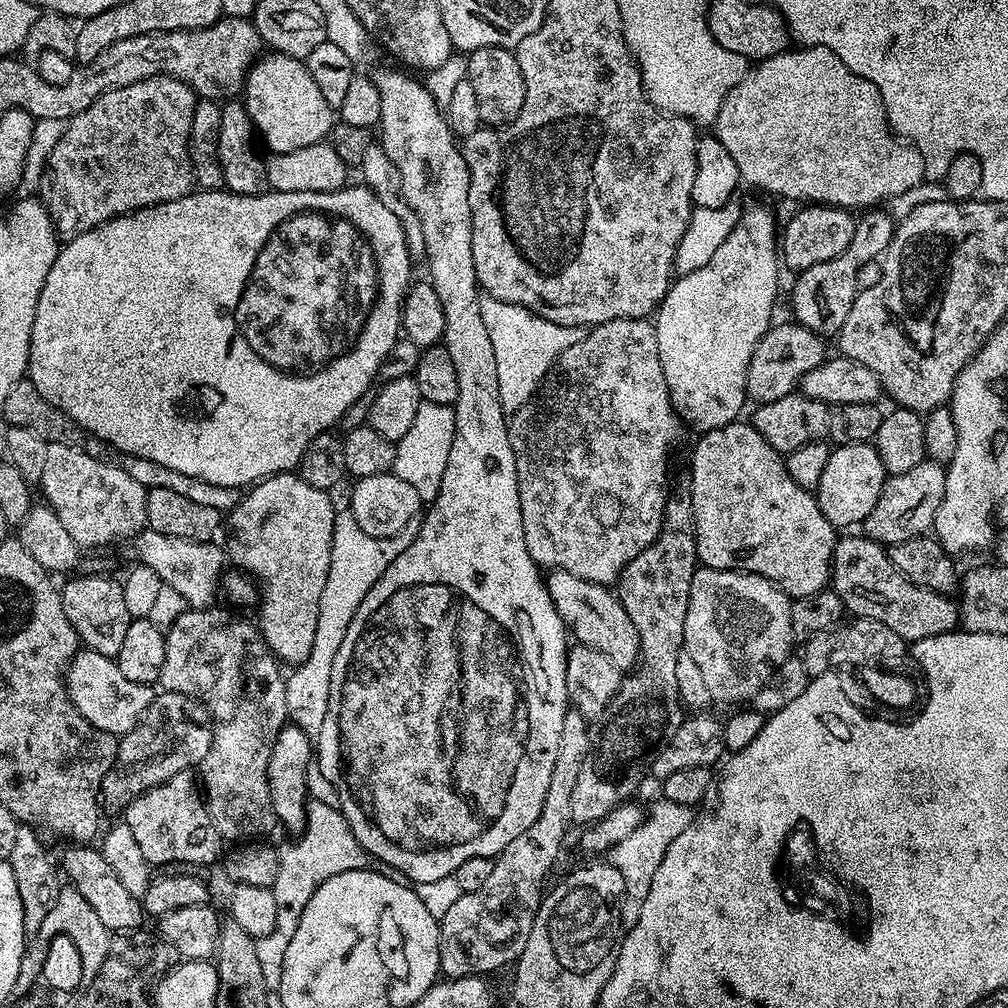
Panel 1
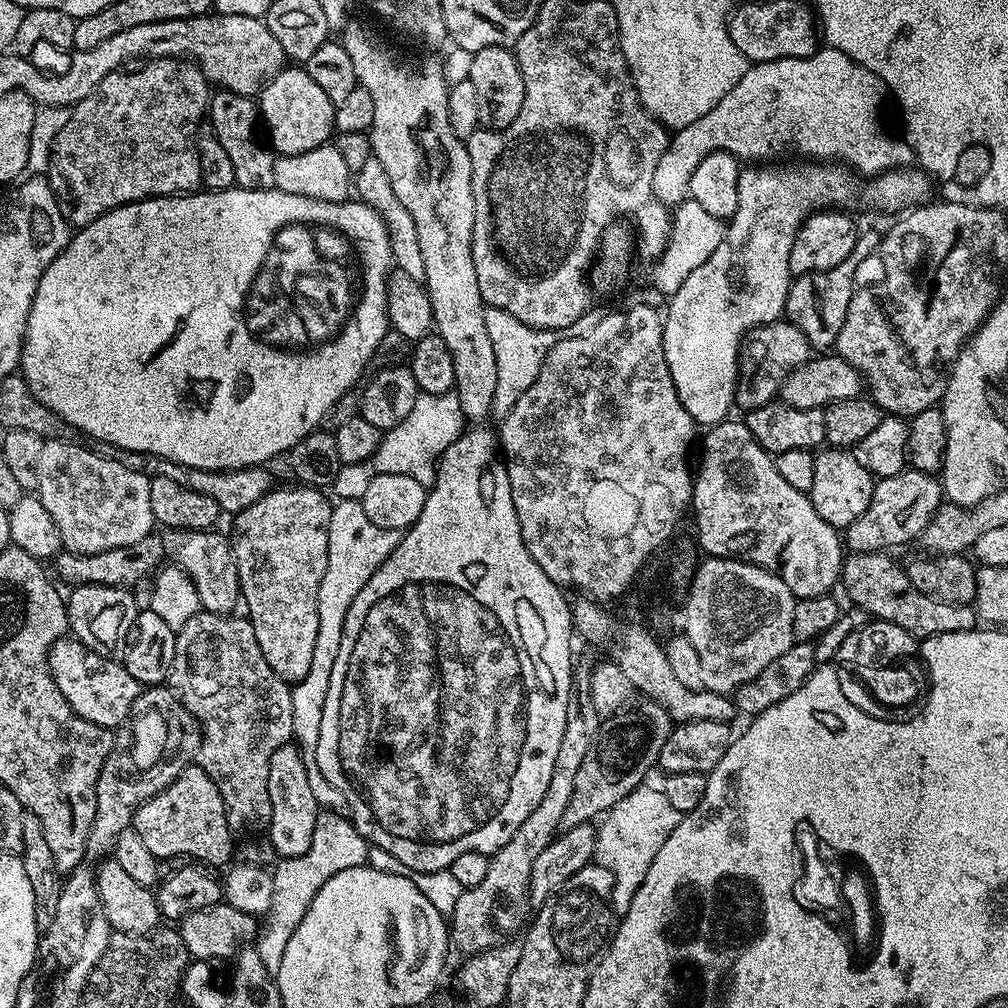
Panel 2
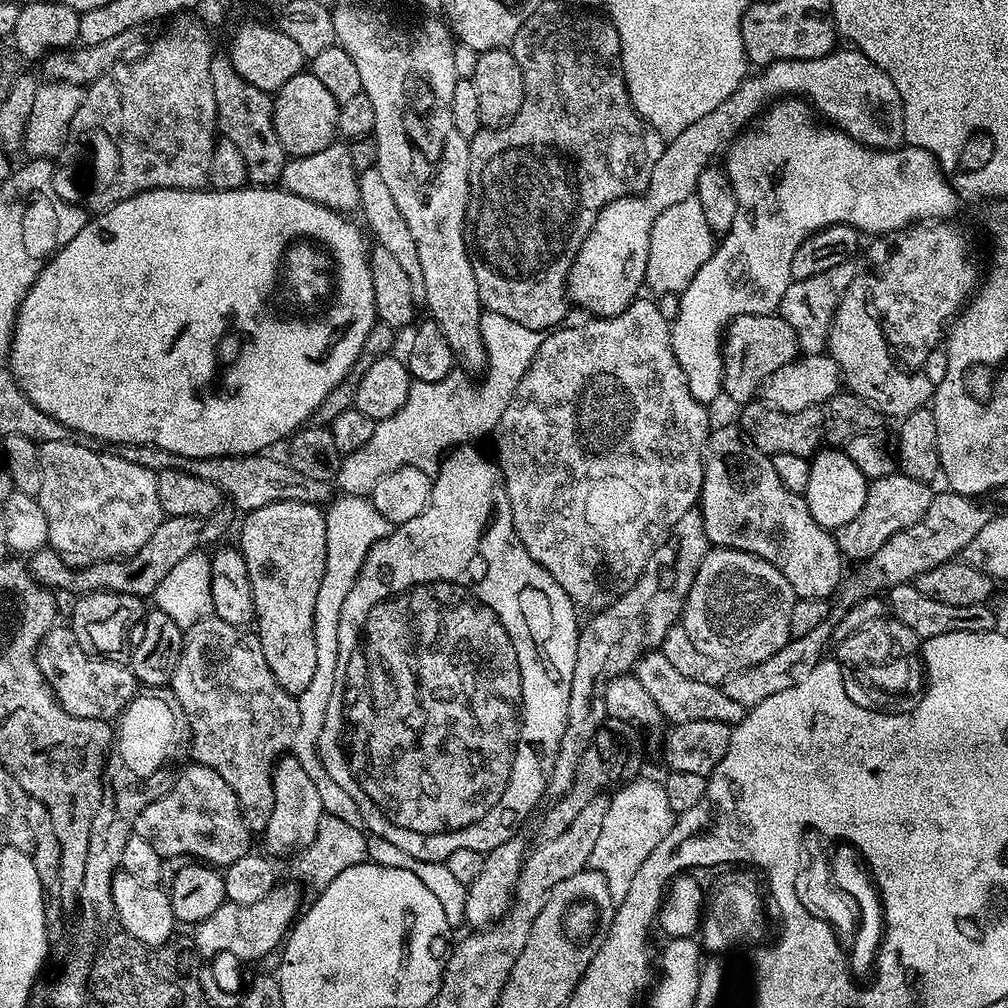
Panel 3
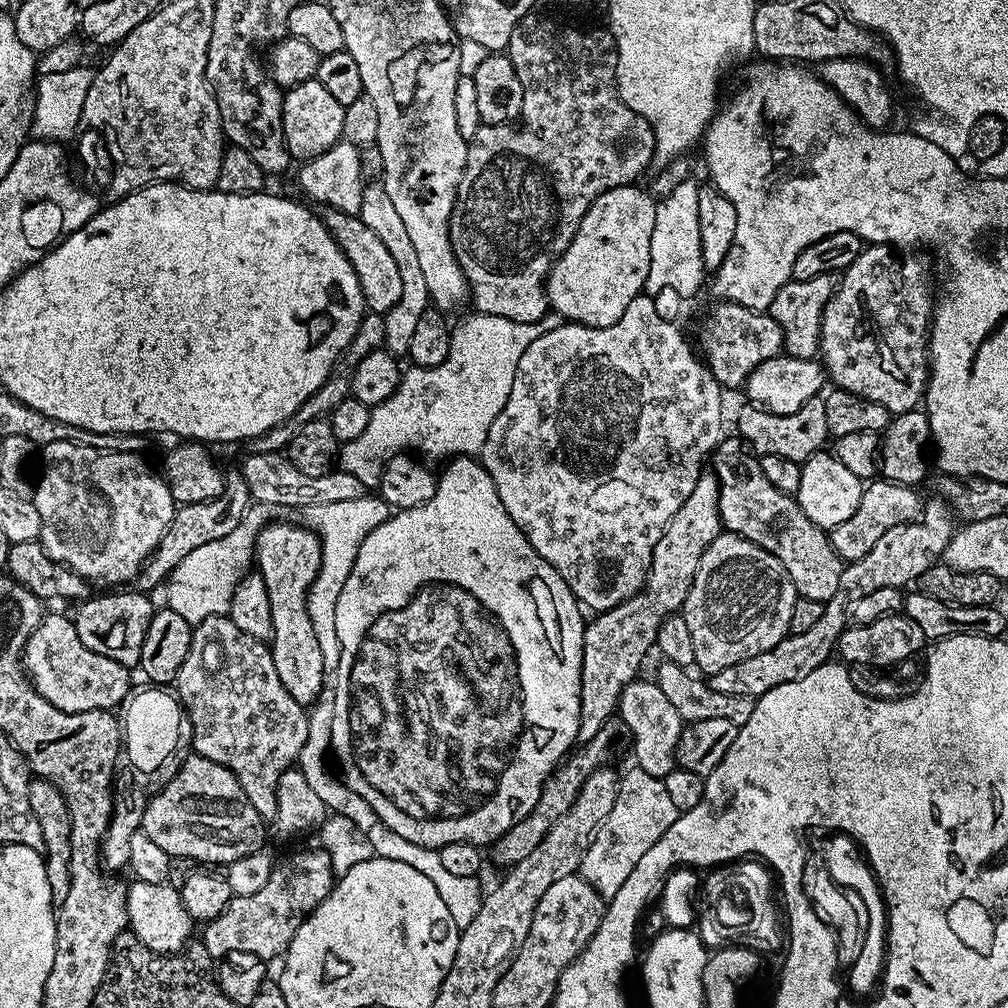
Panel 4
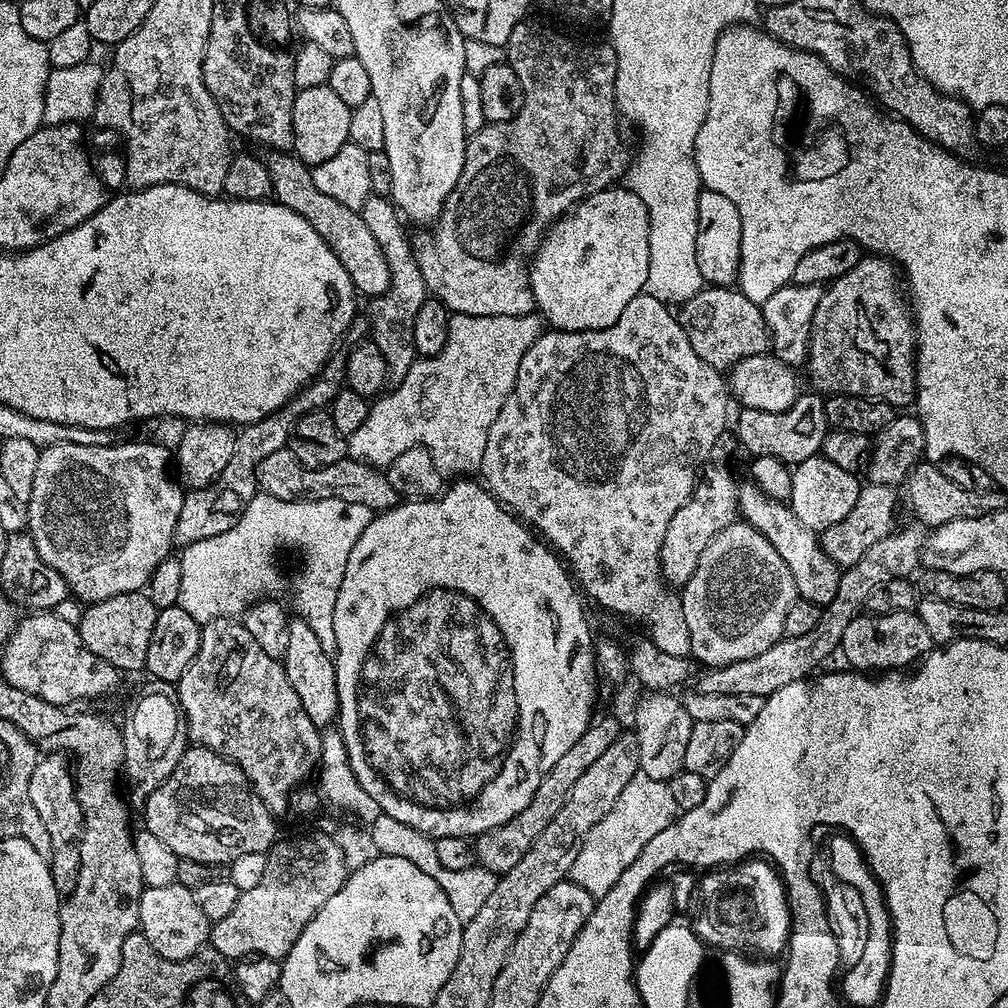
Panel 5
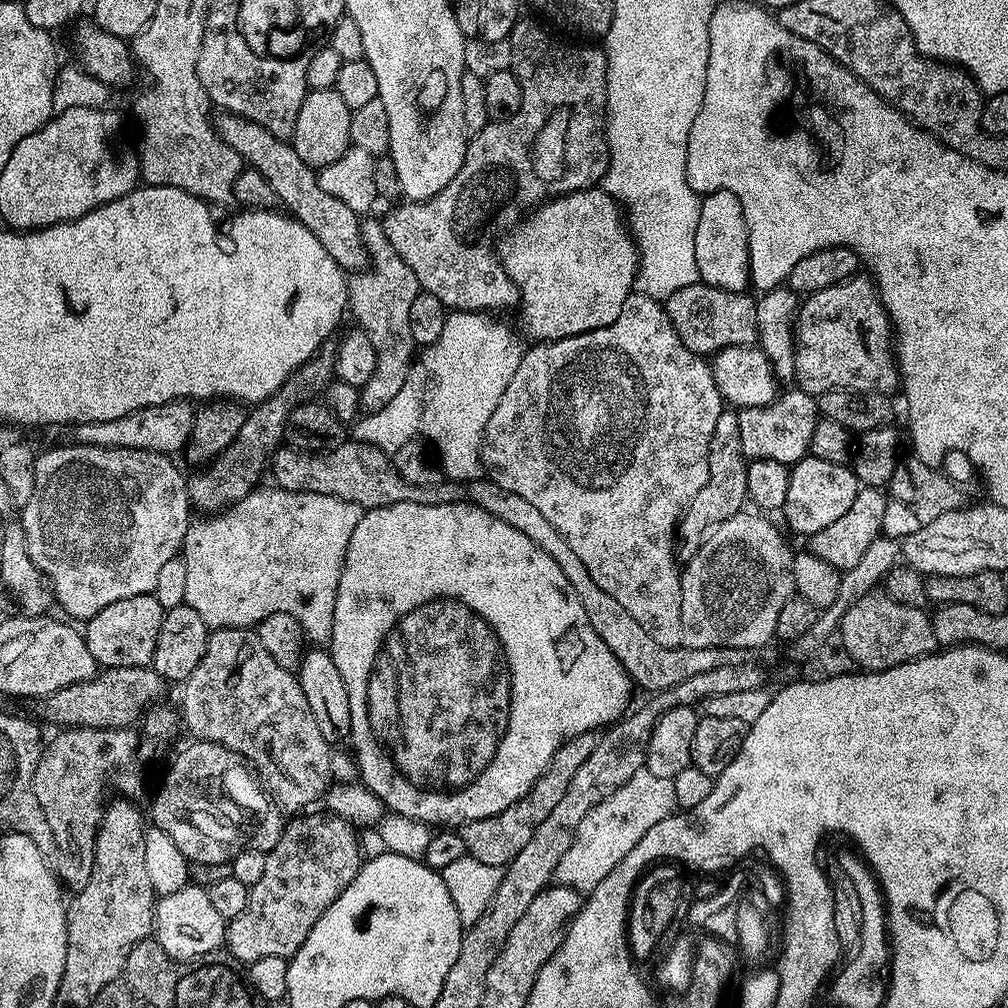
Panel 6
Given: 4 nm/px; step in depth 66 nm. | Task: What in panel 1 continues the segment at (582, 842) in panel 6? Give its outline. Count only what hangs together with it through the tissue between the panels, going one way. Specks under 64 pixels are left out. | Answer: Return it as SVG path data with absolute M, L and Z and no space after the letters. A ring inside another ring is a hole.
M657 798L652 804L652 809L647 809L644 821L634 830L634 834L622 838L610 850L610 863L622 874L624 879L624 899L620 905L620 919L625 929L633 928L638 922L640 903L646 898L650 890L650 882L654 878L654 870L662 863L666 850L670 850L670 842L690 826L694 812L686 806L678 806L678 802L670 802Z

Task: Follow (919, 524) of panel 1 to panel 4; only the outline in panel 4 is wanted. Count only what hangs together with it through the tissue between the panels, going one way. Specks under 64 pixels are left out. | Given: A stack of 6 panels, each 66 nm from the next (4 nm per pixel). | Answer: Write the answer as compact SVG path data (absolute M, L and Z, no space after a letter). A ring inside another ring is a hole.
M876 478L865 487L862 494L862 502L858 502L858 510L846 518L846 522L838 522L828 532L828 540L834 546L834 550L840 555L840 559L851 562L870 554L878 543L878 538L899 524L909 524L912 520L920 520L922 516L922 499L915 487L907 484L895 484L893 480Z

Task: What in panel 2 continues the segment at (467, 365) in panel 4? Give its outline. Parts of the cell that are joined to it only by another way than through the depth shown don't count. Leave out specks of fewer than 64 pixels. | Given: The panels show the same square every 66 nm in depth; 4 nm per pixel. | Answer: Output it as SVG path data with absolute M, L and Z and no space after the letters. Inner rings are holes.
M485 307L486 330L490 333L490 342L494 342L494 358L498 358L498 390L494 390L492 403L495 415L504 417L512 409L514 402L530 390L534 378L538 378L538 370L542 370L542 362L546 354L556 345L556 332L548 332L545 328L531 328L526 322L518 322L514 314L506 314L506 310ZM420 395L414 402L414 410L406 414L406 418L398 426L387 429L380 437L380 445L371 460L365 464L341 464L338 478L330 486L336 491L335 499L360 500L366 494L366 486L378 474L406 474L418 478L425 486L436 481L436 465L440 455L454 443L461 434L461 425L436 424L437 397Z

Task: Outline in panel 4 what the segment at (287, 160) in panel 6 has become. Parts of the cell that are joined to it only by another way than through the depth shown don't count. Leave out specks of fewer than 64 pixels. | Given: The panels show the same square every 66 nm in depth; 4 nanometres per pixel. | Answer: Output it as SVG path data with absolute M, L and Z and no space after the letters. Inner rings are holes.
M324 208L322 219L330 235L340 243L350 266L354 266L354 274L358 274L367 311L381 314L389 312L398 298L402 298L402 274L399 273L390 250L386 250L385 244L378 239L378 234L374 234L374 230L370 230L370 226L366 226L366 222L362 222L359 216Z

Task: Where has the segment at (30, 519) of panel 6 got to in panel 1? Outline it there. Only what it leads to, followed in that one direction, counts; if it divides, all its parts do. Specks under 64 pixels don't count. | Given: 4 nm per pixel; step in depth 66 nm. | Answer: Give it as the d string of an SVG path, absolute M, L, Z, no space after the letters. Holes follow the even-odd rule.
M74 444L48 445L38 488L44 491L43 499L66 526L67 533L84 550L100 550L103 544L112 544L115 540L131 541L144 531L148 522L146 489L117 464L102 462Z

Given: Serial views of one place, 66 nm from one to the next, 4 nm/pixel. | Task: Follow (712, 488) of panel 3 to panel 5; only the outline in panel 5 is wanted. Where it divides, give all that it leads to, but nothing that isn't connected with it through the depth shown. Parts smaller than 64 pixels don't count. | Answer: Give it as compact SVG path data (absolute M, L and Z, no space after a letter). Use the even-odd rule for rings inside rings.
M741 483L738 491L740 493L738 512L743 523L754 526L768 539L770 546L774 546L774 550L778 550L778 554L782 554L786 566L790 566L797 597L821 606L828 604L830 598L834 598L834 594L838 594L838 582L842 569L839 564L833 562L830 554L826 554L826 550L822 550L819 535L811 532L806 526L802 526L802 522L798 522L798 518L794 514L794 510L785 501L775 500L762 494L762 490L758 490L756 484Z

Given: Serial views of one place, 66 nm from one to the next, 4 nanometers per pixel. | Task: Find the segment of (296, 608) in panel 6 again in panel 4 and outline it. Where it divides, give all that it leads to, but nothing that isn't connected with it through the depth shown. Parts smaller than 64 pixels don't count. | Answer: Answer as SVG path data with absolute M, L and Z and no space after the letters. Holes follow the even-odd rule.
M366 494L362 498L350 498L346 502L326 502L312 504L303 509L302 520L315 532L322 546L322 562L308 592L308 613L310 622L314 622L314 635L318 637L318 647L322 650L322 662L325 669L335 669L340 660L340 643L338 642L338 626L334 626L334 612L338 606L338 596L342 594L342 586L346 586L346 578L350 578L350 570L354 570L354 558L358 558L358 546L390 515L388 503L379 495ZM264 506L249 507L238 522L238 526L234 526L234 530L226 534L226 538L206 542L206 546L198 546L198 550L186 554L186 558L178 562L178 566L166 581L167 608L174 610L174 614L182 614L182 618L186 618L186 622L193 626L201 624L211 616L225 615L232 601L234 590L253 567L256 536L261 528L269 523L268 512L269 509Z

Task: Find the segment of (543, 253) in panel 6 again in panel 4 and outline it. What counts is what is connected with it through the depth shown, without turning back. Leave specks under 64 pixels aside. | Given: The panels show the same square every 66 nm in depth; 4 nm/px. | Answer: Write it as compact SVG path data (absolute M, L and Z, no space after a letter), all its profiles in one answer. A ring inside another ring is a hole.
M623 184L606 190L593 202L590 210L586 210L570 246L566 246L548 272L546 287L553 313L557 312L565 321L585 324L588 328L614 326L614 322L626 314L626 306L644 292L644 283L650 274L650 238L654 234L657 203L657 197L643 192L636 184Z

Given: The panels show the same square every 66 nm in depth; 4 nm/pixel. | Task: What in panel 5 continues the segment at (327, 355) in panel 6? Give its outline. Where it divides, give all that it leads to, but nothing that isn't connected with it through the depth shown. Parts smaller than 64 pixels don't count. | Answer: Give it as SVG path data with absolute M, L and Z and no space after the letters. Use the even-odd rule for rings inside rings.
M343 351L333 352L322 366L319 376L315 376L310 383L304 385L287 404L283 404L274 414L253 424L243 425L237 431L234 454L230 462L226 462L226 470L222 470L219 480L209 488L194 488L184 492L182 514L178 518L178 526L172 535L173 545L177 549L188 548L194 542L212 538L214 534L224 534L226 530L230 530L230 526L240 521L240 515L258 494L256 483L258 462L274 454L274 450L282 450L286 447L298 418L302 418L308 412L327 409L331 405L342 387L347 361L348 357Z

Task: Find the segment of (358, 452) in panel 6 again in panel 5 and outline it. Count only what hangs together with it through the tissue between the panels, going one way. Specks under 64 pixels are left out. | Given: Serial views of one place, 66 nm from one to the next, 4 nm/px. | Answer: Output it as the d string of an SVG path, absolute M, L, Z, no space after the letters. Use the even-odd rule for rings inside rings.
M290 449L274 450L274 454L262 458L256 467L256 483L265 496L283 500L321 500L322 498L342 498L342 502L359 502L370 506L373 513L395 508L398 497L394 486L390 486L387 475L381 469L365 464L363 460L345 458L330 466L307 468L294 458Z

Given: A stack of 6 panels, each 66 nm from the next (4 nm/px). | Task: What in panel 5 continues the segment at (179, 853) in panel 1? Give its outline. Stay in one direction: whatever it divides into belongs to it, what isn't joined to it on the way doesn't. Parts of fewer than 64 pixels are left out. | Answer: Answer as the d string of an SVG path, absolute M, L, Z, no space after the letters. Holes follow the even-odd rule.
M190 746L182 754L178 766L174 766L174 774L158 786L143 801L144 808L143 827L154 834L154 838L159 838L161 842L166 842L170 850L179 856L181 861L193 860L196 864L223 864L228 866L232 860L239 858L242 854L251 854L255 851L267 853L268 849L276 843L278 833L276 833L277 817L266 810L266 806L256 797L244 773L236 767L232 761L219 756L214 750L199 746Z

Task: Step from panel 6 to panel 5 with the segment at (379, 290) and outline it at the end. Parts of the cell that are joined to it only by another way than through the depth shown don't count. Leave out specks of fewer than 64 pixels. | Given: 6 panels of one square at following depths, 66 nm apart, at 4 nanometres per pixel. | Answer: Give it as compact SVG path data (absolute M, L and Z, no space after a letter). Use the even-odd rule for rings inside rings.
M373 194L370 198L366 198L359 214L361 218L368 221L370 234L378 238L378 247L386 257L386 266L390 266L390 286L382 295L371 301L370 338L378 346L378 350L382 350L382 358L386 358L389 377L398 382L418 358L414 346L414 318L422 302L429 295L429 291L424 284L422 270L418 270L416 253L412 250L409 237L407 235L404 237L399 222L392 220L398 216L398 209L391 199L388 196Z

